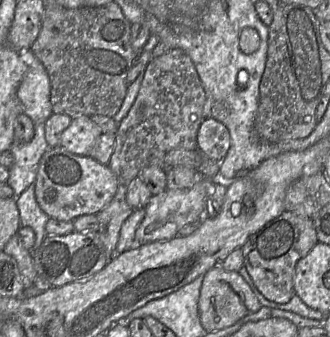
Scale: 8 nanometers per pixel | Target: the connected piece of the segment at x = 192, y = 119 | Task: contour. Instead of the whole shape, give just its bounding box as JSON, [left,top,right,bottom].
[97,48,207,258]

